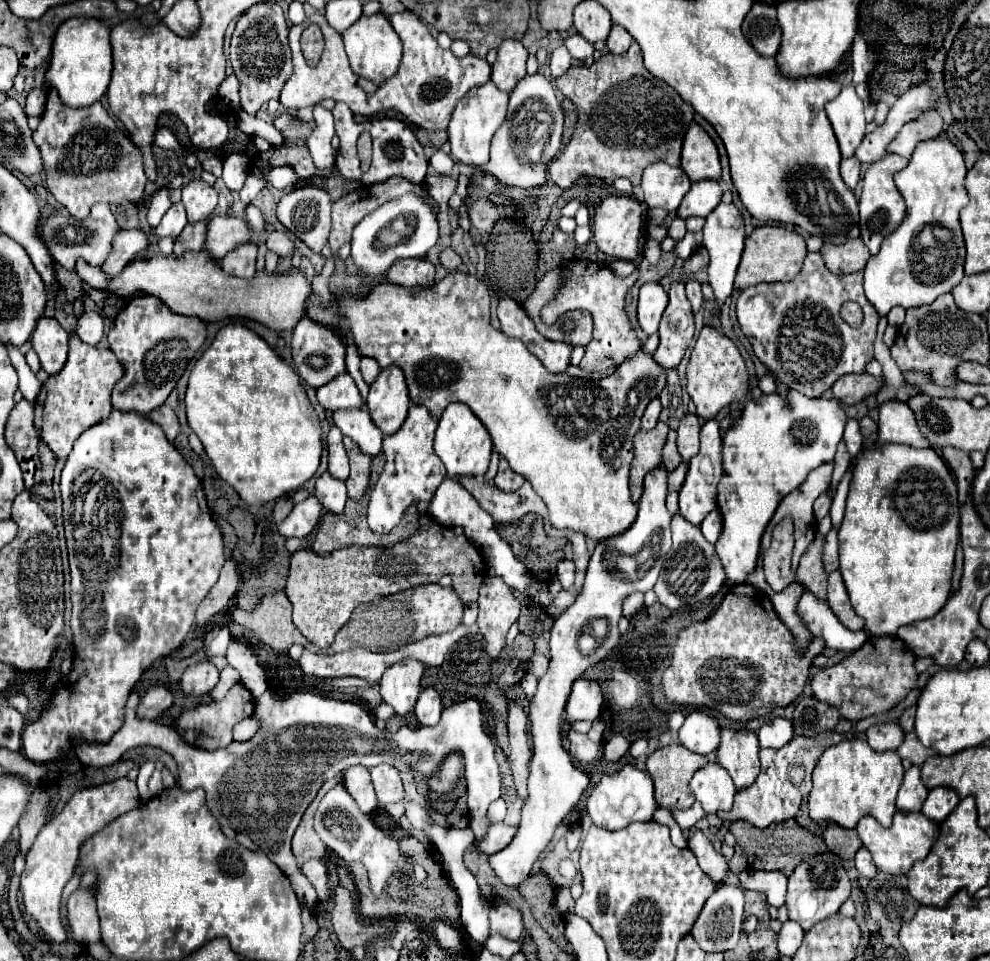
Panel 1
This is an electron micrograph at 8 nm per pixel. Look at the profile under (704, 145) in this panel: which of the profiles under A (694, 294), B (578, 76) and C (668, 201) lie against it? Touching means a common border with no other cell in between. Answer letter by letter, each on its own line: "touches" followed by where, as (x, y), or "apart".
A: apart
B: touches (682, 143)
C: touches (685, 173)

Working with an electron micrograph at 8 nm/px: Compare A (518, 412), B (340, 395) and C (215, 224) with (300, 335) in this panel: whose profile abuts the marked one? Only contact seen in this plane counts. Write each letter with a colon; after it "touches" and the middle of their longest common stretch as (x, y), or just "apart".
A: touches (324, 324)
B: touches (331, 380)
C: apart

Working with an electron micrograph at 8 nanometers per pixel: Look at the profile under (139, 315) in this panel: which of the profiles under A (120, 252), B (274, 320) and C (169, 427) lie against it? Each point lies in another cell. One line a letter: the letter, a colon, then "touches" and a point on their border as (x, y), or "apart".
A: apart
B: touches (169, 305)
C: touches (154, 408)

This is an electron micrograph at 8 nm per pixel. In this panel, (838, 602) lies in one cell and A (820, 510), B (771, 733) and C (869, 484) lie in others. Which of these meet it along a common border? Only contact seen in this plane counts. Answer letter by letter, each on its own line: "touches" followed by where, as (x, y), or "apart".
A: apart
B: apart
C: touches (850, 600)

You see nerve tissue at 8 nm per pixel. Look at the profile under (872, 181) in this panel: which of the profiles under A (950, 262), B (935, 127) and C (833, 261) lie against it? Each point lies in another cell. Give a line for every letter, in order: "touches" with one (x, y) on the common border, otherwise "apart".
A: touches (904, 207)
B: touches (899, 155)
C: touches (865, 245)

